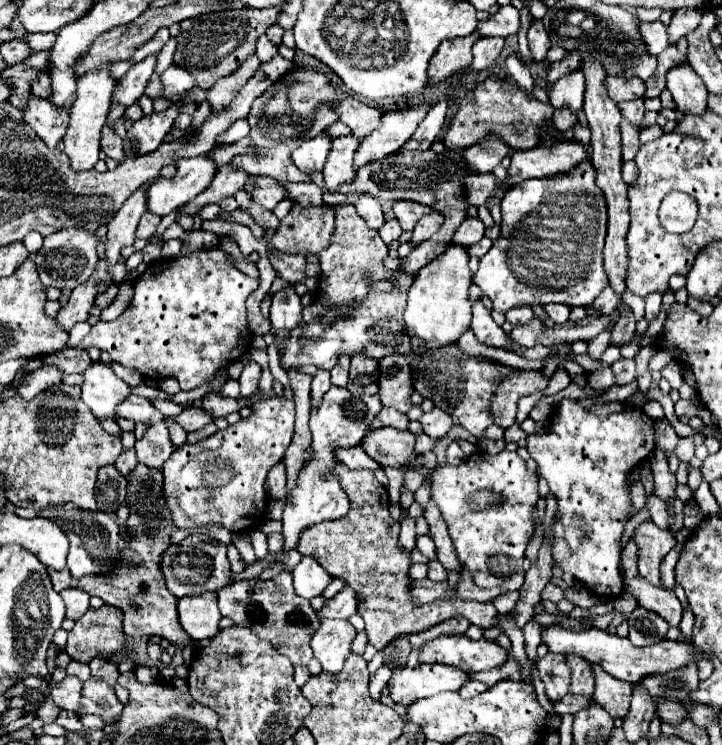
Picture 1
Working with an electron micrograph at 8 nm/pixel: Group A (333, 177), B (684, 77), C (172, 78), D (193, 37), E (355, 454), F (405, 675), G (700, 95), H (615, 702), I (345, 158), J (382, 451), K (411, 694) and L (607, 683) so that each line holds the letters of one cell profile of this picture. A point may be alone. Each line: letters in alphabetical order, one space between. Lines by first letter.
A I
B G
C
D
E
F K
H L
J

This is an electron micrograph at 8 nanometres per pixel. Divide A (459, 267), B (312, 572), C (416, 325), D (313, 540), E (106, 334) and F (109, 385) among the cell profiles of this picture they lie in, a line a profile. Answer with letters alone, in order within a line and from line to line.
A C
B
D
E
F

